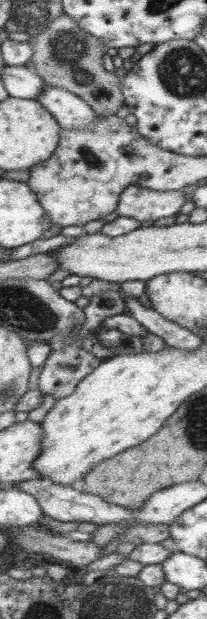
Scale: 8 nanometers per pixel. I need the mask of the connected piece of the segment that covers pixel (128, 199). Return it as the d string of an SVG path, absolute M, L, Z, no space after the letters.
M129 185L119 197L116 213L121 217L133 218L140 224L157 221L159 218L177 216L186 202L186 193L181 191L156 191Z

